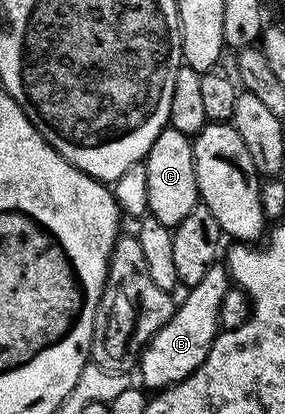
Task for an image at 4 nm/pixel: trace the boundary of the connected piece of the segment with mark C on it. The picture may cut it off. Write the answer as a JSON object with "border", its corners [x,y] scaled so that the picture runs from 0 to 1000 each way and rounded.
{"border":[[[604,307],[575,309],[540,333],[512,384],[512,478],[519,510],[568,546],[614,551],[702,493],[702,461],[681,420],[681,362],[674,360],[677,331],[639,324],[639,314]]]}

